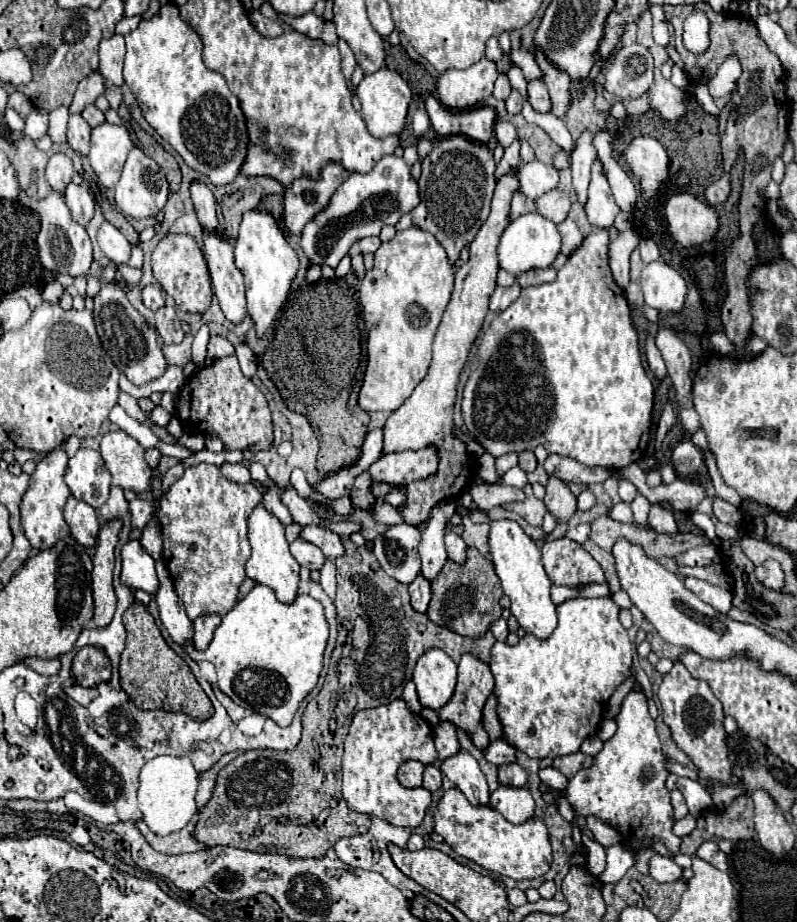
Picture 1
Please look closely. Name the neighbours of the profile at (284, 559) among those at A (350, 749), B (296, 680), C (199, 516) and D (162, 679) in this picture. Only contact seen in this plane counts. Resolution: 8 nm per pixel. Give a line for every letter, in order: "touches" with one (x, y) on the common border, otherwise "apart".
A: apart
B: touches (275, 593)
C: touches (248, 538)
D: apart

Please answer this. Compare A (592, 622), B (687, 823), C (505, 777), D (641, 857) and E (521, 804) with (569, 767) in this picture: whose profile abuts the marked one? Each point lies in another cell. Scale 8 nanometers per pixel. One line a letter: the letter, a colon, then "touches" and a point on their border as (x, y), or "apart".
A: touches (566, 754)
B: apart
C: apart
D: touches (582, 768)
E: apart

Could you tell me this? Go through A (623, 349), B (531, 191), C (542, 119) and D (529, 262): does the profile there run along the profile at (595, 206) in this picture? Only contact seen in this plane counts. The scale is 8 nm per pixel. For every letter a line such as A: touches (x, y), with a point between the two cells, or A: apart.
A: touches (600, 228)
B: apart
C: apart
D: apart

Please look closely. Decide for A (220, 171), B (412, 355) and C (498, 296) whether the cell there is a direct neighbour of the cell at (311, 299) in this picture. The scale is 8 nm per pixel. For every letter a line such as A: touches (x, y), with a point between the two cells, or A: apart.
A: apart
B: touches (360, 388)
C: apart

